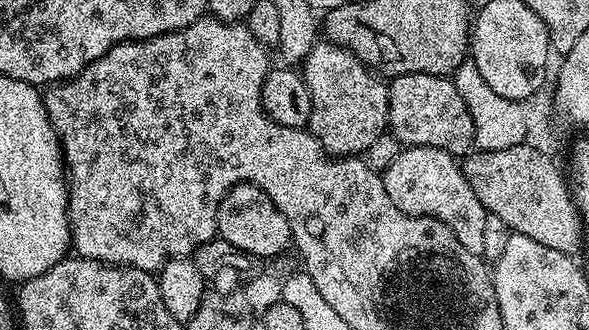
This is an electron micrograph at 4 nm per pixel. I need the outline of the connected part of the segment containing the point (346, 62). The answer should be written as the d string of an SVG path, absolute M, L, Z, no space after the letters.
M319 39L301 61L300 71L312 98L312 114L308 131L331 157L358 156L365 154L368 146L387 131L390 90L387 81L374 69L366 67L347 48Z

